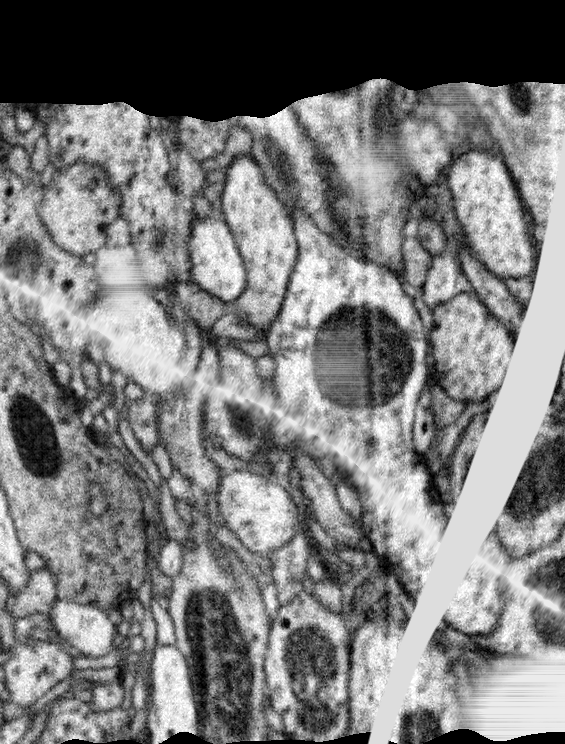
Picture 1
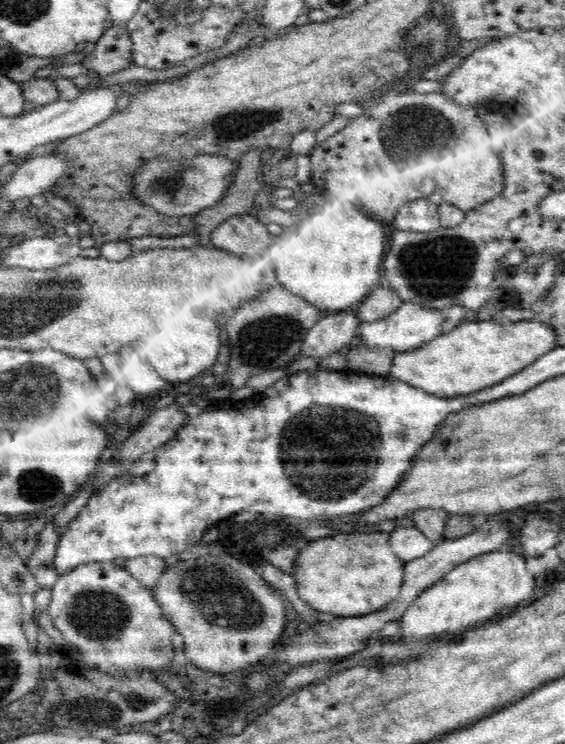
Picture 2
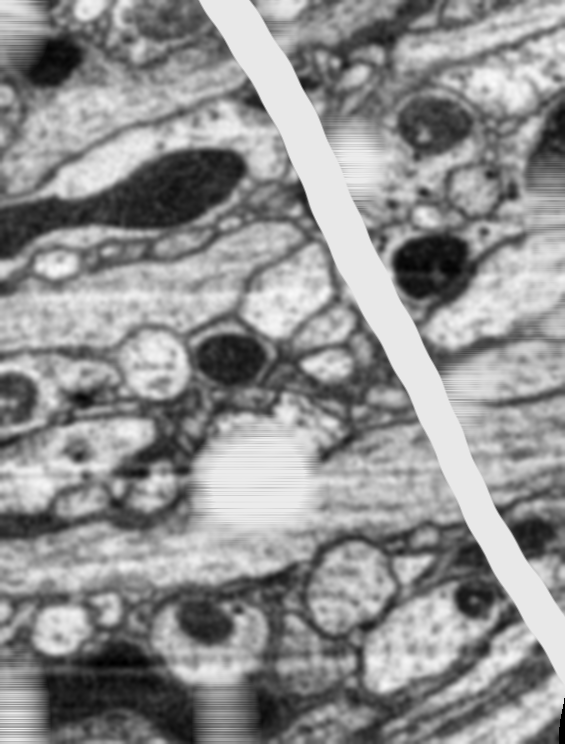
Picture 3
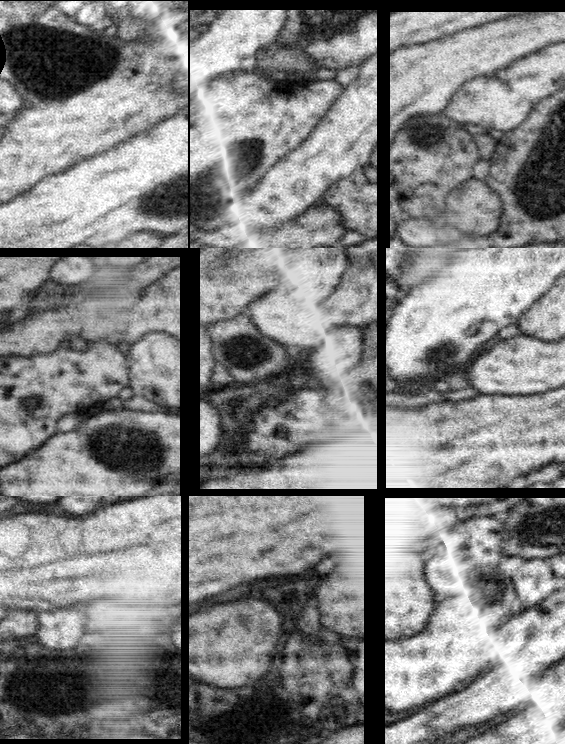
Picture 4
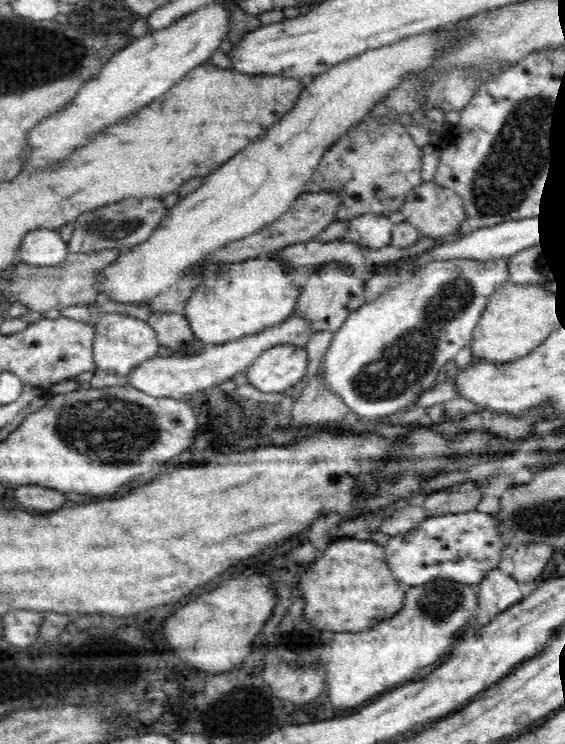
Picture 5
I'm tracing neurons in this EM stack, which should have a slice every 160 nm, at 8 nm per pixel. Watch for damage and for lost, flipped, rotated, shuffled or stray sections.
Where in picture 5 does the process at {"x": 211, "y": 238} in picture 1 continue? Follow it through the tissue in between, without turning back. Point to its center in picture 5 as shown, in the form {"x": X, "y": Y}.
{"x": 280, "y": 368}

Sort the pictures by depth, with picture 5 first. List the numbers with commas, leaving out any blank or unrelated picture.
5, 4, 3, 2, 1

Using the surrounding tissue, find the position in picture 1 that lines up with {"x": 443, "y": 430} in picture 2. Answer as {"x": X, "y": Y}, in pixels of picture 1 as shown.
{"x": 334, "y": 245}

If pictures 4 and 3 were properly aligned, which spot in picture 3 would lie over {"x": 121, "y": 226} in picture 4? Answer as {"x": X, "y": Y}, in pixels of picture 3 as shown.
{"x": 102, "y": 226}

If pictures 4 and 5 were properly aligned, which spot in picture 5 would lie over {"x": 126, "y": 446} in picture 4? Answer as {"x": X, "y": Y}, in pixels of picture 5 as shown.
{"x": 97, "y": 428}

